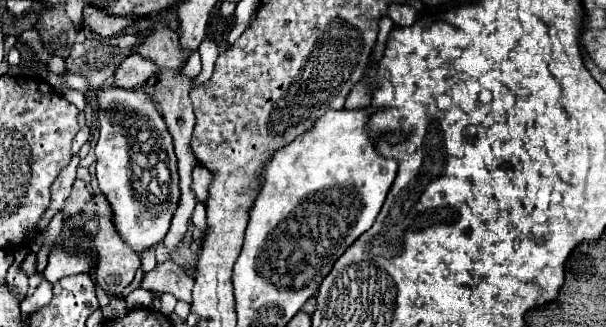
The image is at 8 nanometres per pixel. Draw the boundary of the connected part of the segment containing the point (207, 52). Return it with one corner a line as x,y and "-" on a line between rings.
204,40
201,42
198,51
201,56
201,64
202,64
202,72
198,74
198,78
196,80
192,80
192,84
190,86
198,86
198,84
202,84
204,80
208,82
208,78
212,76
214,65
216,62
216,58
218,58
218,46
212,40

